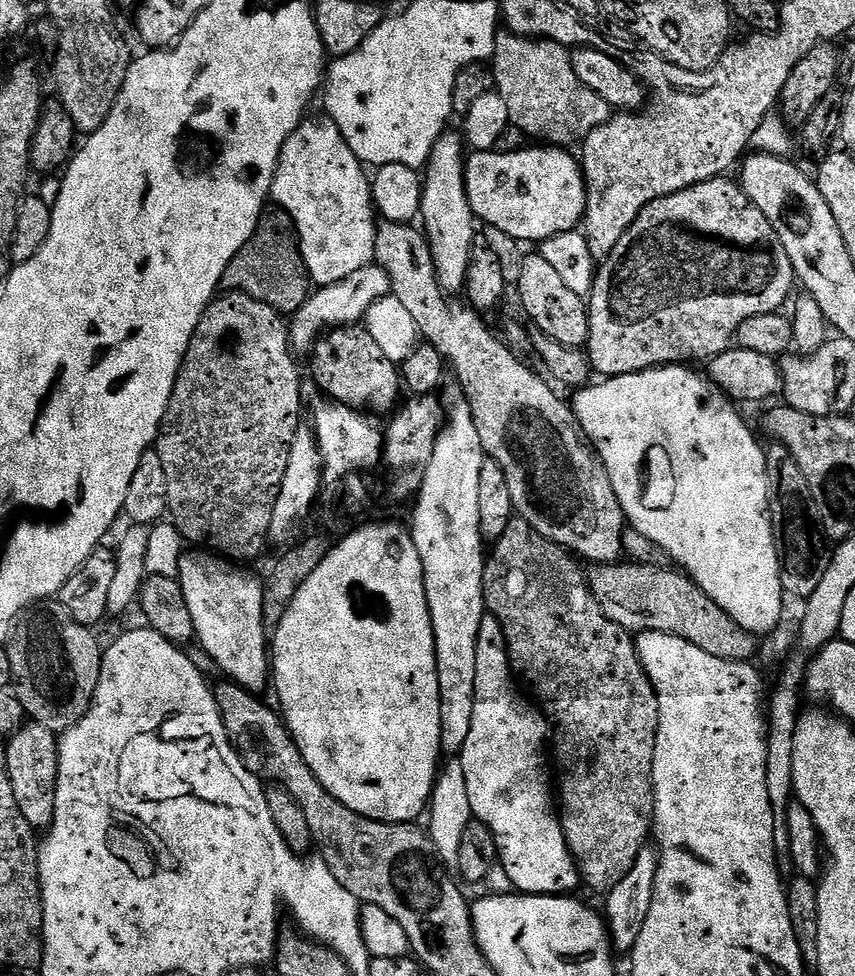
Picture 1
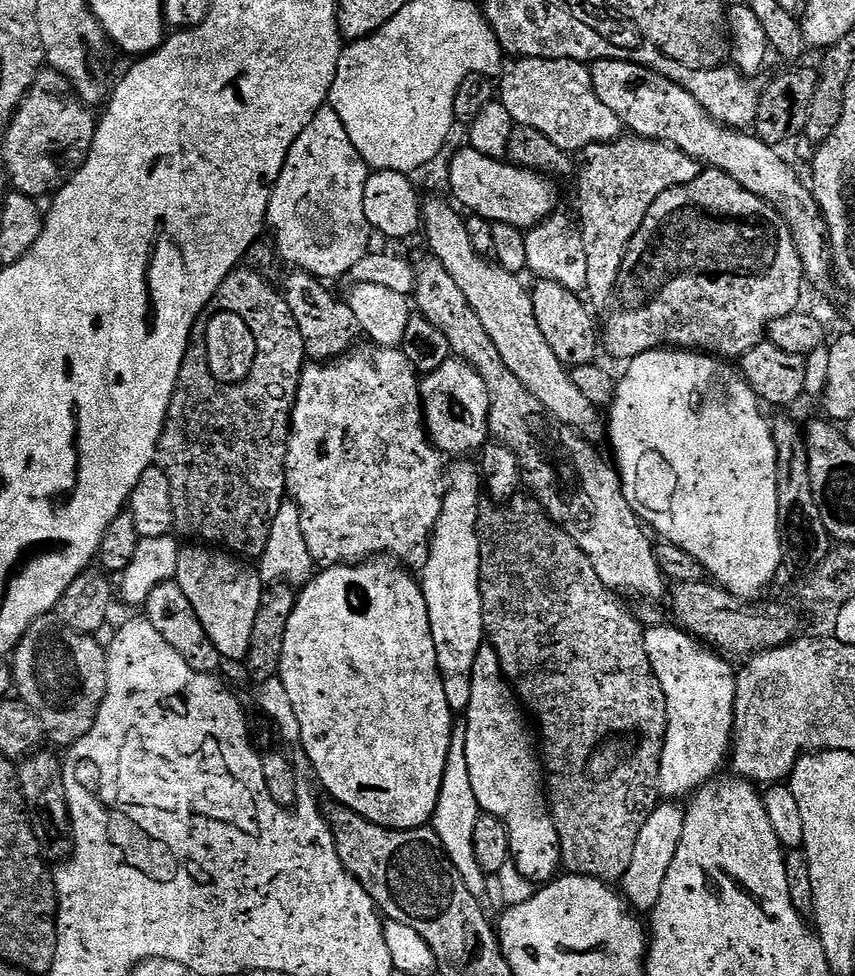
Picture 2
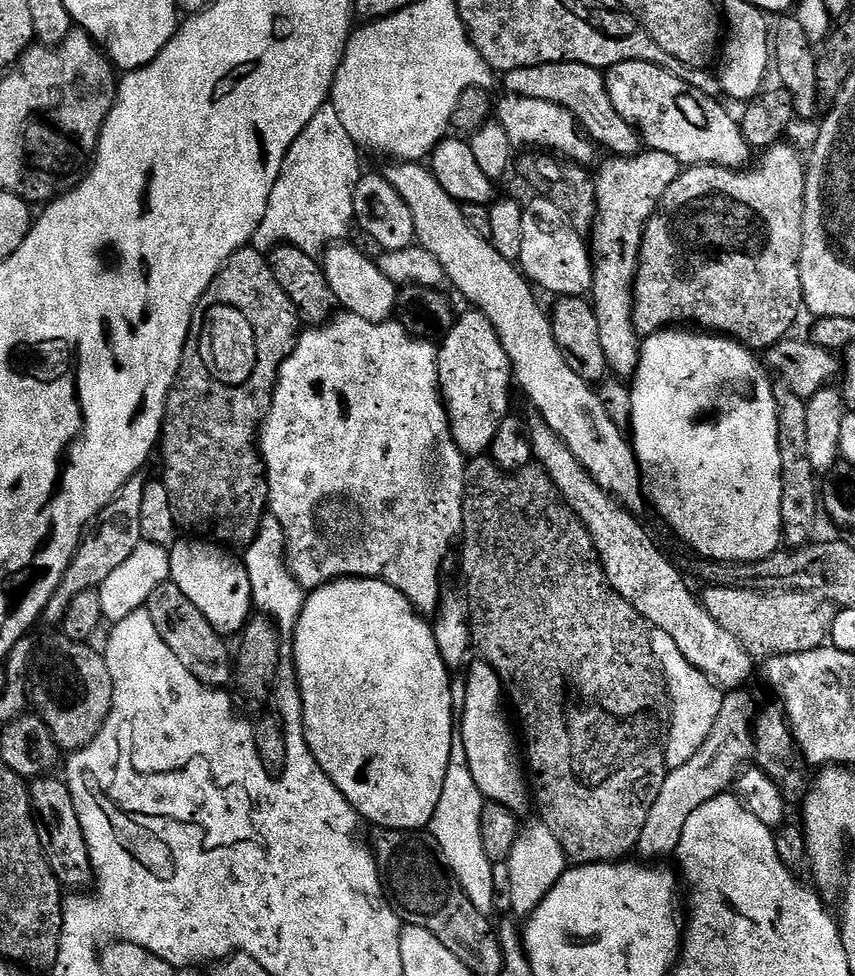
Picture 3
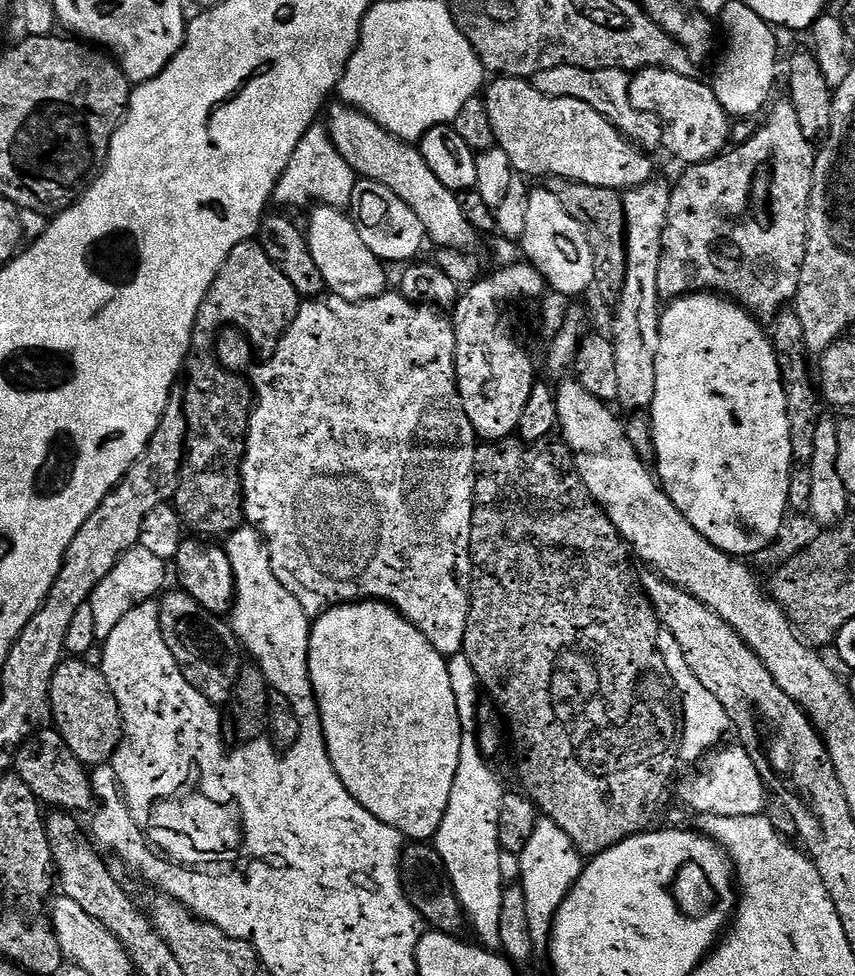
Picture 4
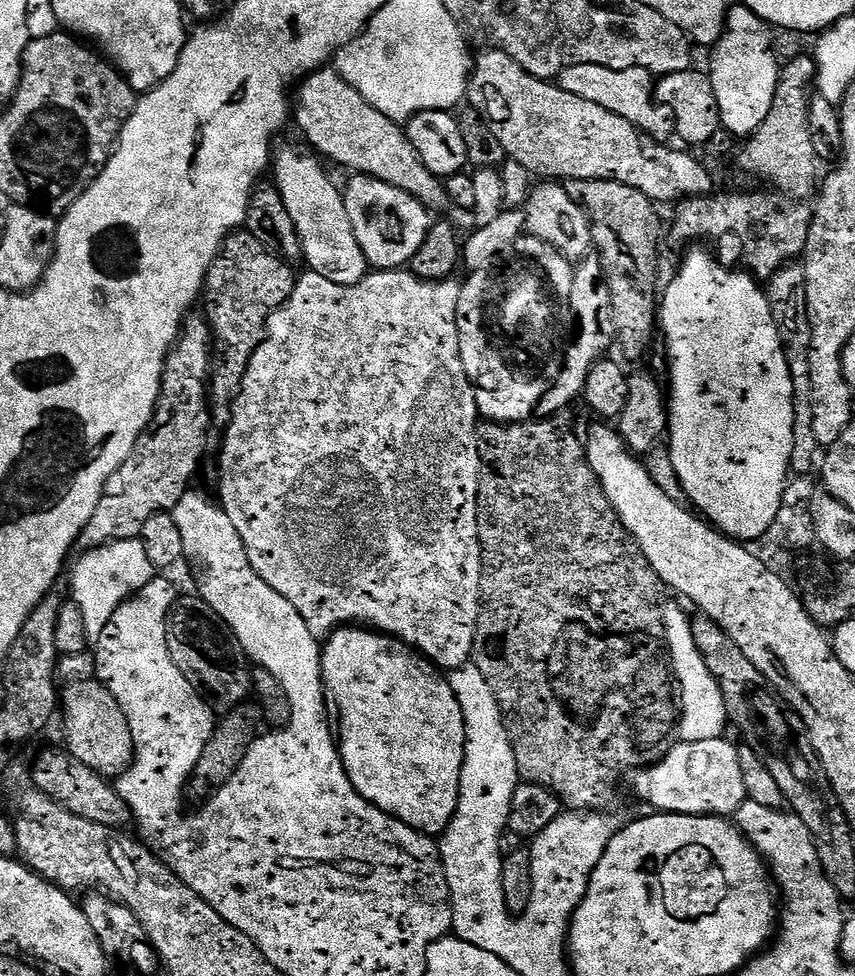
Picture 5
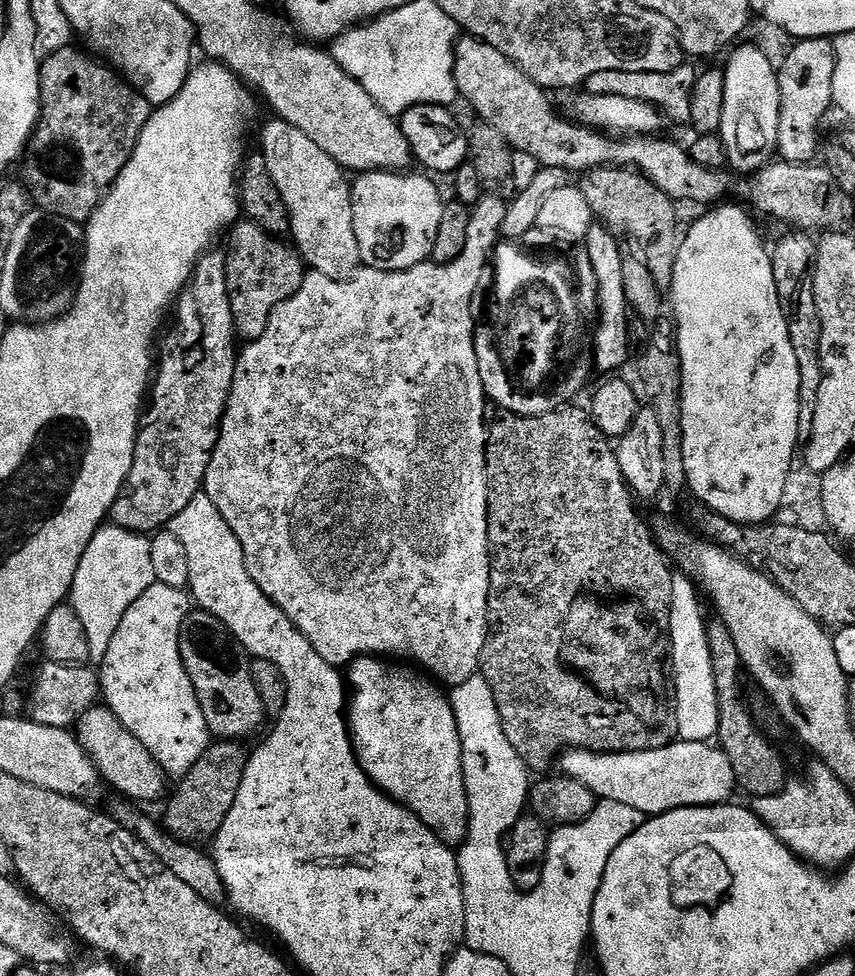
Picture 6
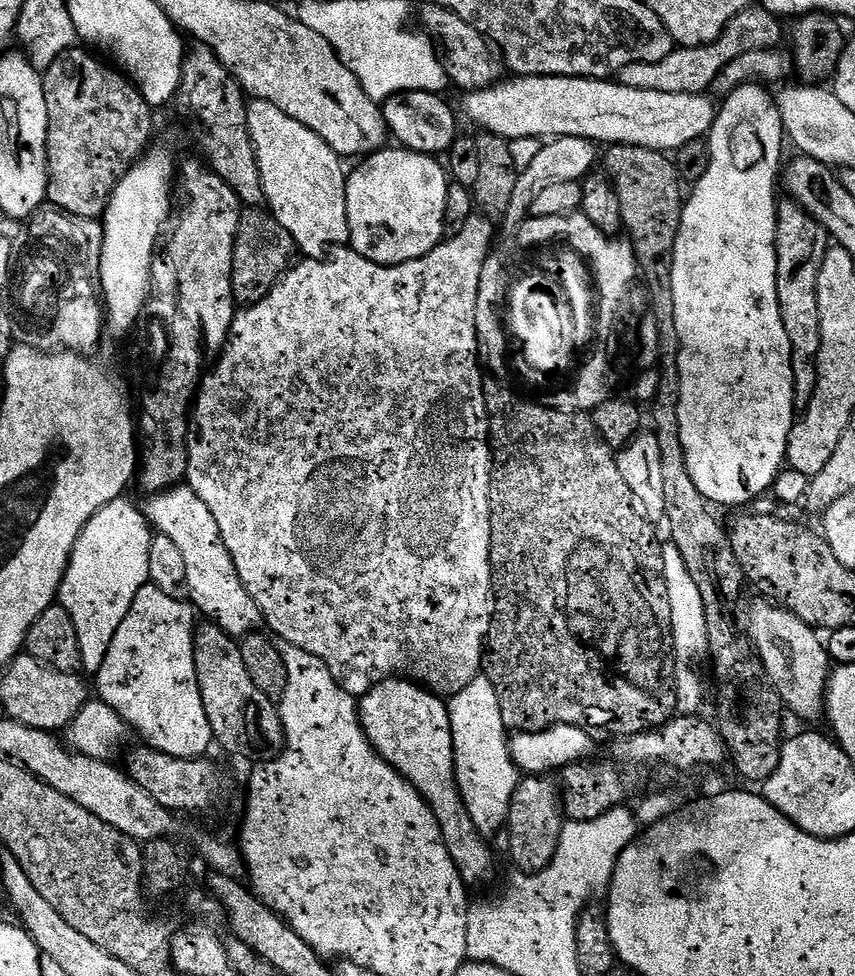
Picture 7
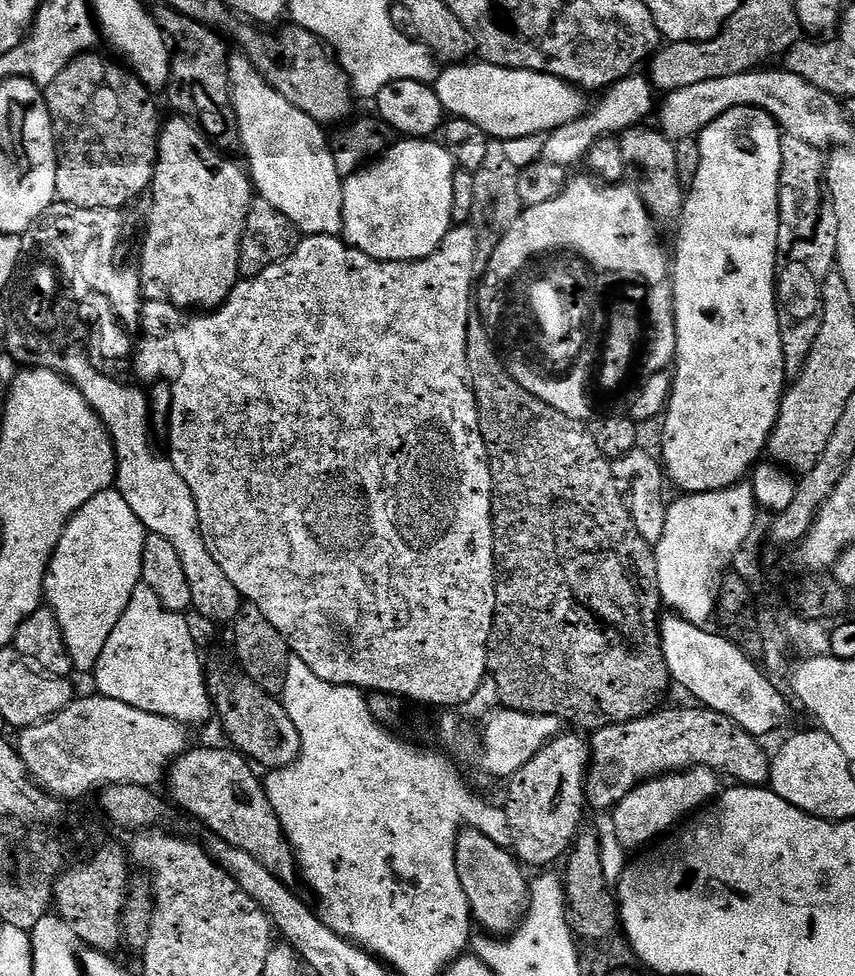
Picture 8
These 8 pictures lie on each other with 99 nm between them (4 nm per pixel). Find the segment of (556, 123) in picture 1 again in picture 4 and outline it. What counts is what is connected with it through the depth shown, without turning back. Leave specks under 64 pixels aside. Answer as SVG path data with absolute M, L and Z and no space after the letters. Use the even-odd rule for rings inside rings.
M554 66L554 70L542 70L534 77L534 83L542 94L558 98L578 98L586 106L594 106L598 114L608 119L618 131L633 144L649 154L661 151L664 143L664 126L653 112L643 112L630 102L632 76L622 68L579 68L578 66Z

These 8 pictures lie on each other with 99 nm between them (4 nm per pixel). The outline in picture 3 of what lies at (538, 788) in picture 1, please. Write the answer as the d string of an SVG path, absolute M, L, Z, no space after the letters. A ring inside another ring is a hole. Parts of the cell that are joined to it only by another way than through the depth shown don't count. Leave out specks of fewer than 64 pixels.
M482 659L475 661L476 665L468 672L468 681L463 681L466 690L464 713L458 717L458 744L466 750L466 762L470 766L470 774L474 774L474 782L485 801L506 806L511 812L523 814L530 808L530 788L526 783L526 764L522 759L522 744L512 733L512 724L504 713L506 704L506 689L498 674Z

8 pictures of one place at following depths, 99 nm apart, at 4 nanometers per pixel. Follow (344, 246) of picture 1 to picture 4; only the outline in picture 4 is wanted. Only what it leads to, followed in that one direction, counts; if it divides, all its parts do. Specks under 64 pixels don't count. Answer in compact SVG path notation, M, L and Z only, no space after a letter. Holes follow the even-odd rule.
M317 122L313 124L310 130L306 130L302 142L298 142L298 146L286 166L286 170L280 176L280 181L276 183L274 200L275 203L289 204L292 208L302 207L307 200L316 200L312 202L320 206L344 210L351 205L357 179L356 171L349 166L346 158L342 158L342 154L338 154L338 150L330 138L327 127L323 123Z

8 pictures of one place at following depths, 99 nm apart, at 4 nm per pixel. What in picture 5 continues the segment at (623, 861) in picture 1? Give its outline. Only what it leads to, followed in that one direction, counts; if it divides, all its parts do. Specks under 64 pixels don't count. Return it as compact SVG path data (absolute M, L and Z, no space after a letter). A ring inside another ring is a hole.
M568 414L549 416L547 418L532 418L525 423L516 424L503 425L489 422L485 423L482 428L482 435L480 436L480 458L481 461L483 461L482 483L480 493L478 494L478 506L476 509L478 510L480 559L483 568L480 573L480 617L476 623L476 637L474 638L474 646L472 647L472 660L478 666L478 670L482 670L482 678L486 678L486 682L490 682L490 690L494 690L496 708L498 709L499 715L504 718L504 729L508 731L508 737L512 743L514 758L516 759L516 765L520 771L520 780L526 784L537 784L543 788L550 789L555 796L559 797L561 803L571 811L605 811L604 808L610 807L618 798L615 780L618 779L623 772L632 774L639 769L655 764L658 760L664 759L666 755L665 749L667 749L678 736L678 700L674 695L674 676L670 671L670 660L666 655L666 645L664 642L664 606L666 603L666 597L664 597L664 595L666 595L664 583L662 582L662 578L658 578L654 566L650 566L650 562L642 554L640 547L636 545L636 539L630 535L626 530L626 526L622 526L622 522L616 517L614 506L610 506L610 498L606 498L606 494L602 490L598 478L592 473L585 441L582 439L582 436L576 433L576 428L572 425L572 420L568 417Z

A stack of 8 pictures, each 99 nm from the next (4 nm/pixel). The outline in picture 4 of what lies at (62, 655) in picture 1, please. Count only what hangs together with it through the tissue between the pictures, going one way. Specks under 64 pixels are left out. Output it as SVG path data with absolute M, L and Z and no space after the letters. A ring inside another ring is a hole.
M65 658L54 670L54 678L50 682L51 723L62 734L66 746L74 750L74 754L85 766L99 766L111 761L124 739L124 719L120 717L120 707L110 690L110 682L106 682L103 671L95 663L92 665L88 662L84 658Z

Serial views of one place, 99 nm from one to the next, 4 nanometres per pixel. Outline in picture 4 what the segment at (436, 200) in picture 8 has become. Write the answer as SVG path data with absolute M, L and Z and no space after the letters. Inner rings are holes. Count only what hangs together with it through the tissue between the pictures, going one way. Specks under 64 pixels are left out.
M357 179L350 205L350 215L356 221L358 234L362 234L362 242L370 246L370 250L382 262L388 260L404 260L412 262L417 259L420 247L426 244L424 227L418 222L418 214L394 194L394 190L386 190L373 180Z

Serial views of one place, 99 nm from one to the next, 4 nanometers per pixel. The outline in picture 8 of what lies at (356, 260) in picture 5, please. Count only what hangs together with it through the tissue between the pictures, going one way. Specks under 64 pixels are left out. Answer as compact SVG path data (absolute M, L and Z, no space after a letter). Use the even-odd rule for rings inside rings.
M229 55L228 77L232 87L238 144L241 149L244 147L244 156L248 159L246 168L259 199L270 202L274 210L282 210L282 214L286 214L286 218L290 218L290 222L294 222L304 236L340 236L344 231L344 180L338 174L338 166L334 166L325 129L310 118L310 114L302 114L298 106L290 106L290 102L286 102L286 98L282 98L274 86L264 81L247 56Z

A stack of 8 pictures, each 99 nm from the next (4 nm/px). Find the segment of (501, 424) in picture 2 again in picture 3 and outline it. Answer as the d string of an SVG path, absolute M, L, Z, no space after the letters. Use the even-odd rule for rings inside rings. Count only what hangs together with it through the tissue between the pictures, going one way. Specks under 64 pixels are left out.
M539 418L527 421L526 427L532 437L532 455L535 463L554 482L568 509L588 527L590 538L600 556L610 586L652 628L662 630L678 646L686 658L688 667L697 668L713 684L724 690L740 690L752 676L754 657L745 650L732 634L722 630L718 622L705 610L703 603L688 589L684 576L664 557L664 552L644 533L644 528L635 520L633 513L603 492L590 478L590 474L570 454L566 442L550 430L550 426Z

